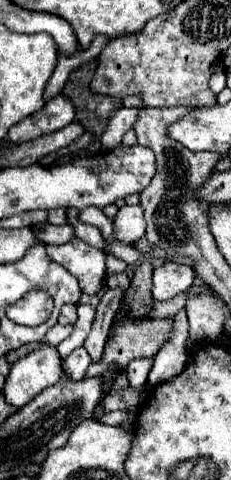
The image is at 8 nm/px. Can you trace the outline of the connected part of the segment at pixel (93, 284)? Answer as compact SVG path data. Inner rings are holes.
M79 238L61 246L45 246L51 260L63 264L67 270L79 276L81 288L87 294L95 294L105 284L105 254L99 248L87 246Z

